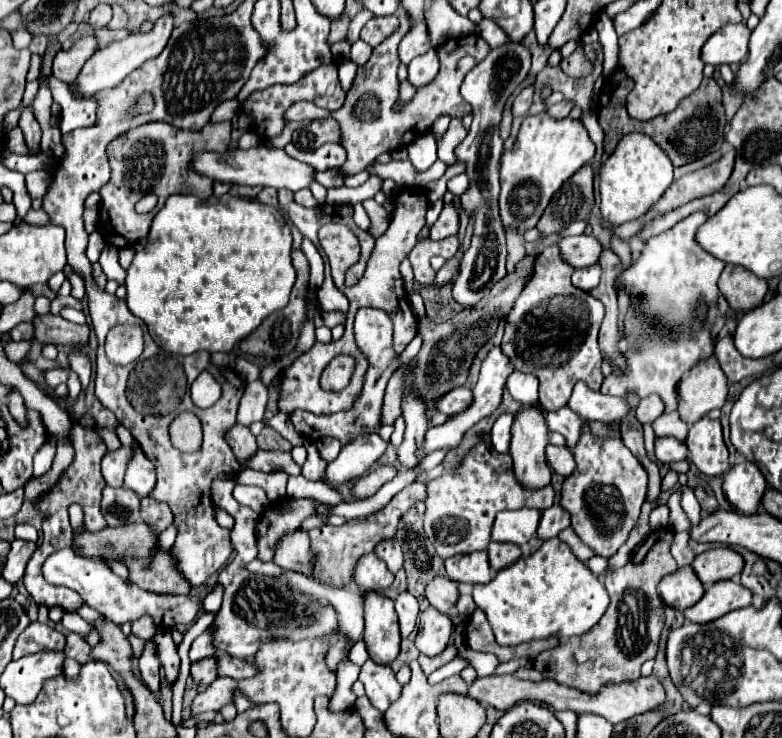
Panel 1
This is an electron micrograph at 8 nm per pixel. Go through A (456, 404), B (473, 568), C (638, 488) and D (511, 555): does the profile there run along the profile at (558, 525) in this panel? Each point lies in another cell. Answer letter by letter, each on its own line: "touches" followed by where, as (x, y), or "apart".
A: apart
B: apart
C: touches (566, 510)
D: apart

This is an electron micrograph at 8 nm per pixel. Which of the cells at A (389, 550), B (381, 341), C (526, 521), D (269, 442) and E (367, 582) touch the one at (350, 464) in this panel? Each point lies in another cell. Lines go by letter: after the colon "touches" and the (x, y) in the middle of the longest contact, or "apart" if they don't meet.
A: apart
B: touches (359, 435)
C: apart
D: apart
E: apart

